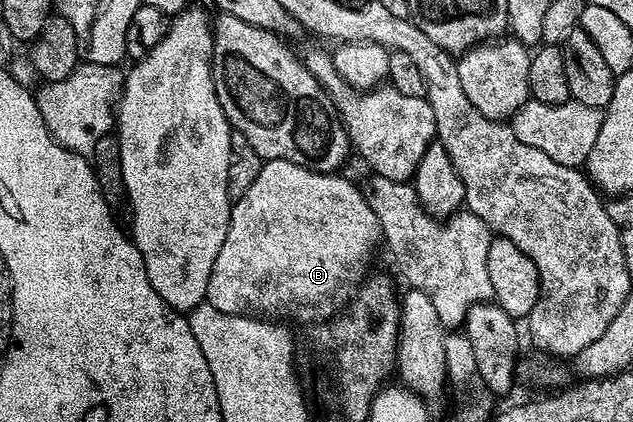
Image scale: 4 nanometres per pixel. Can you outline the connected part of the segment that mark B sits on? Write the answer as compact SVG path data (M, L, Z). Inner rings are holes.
M285 160L263 161L260 165L258 178L254 178L250 190L246 190L246 194L235 197L230 222L226 230L226 242L222 242L222 250L218 250L218 258L214 258L214 266L210 270L206 301L225 314L271 318L276 322L297 320L300 324L312 324L315 320L331 321L351 301L360 285L364 283L370 272L368 263L371 262L376 247L381 247L382 244L378 218L374 214L374 210L370 210L367 195L361 189L359 192L356 188L359 187L353 181L347 180L343 174L316 172L313 168L303 168L294 162L286 162Z

